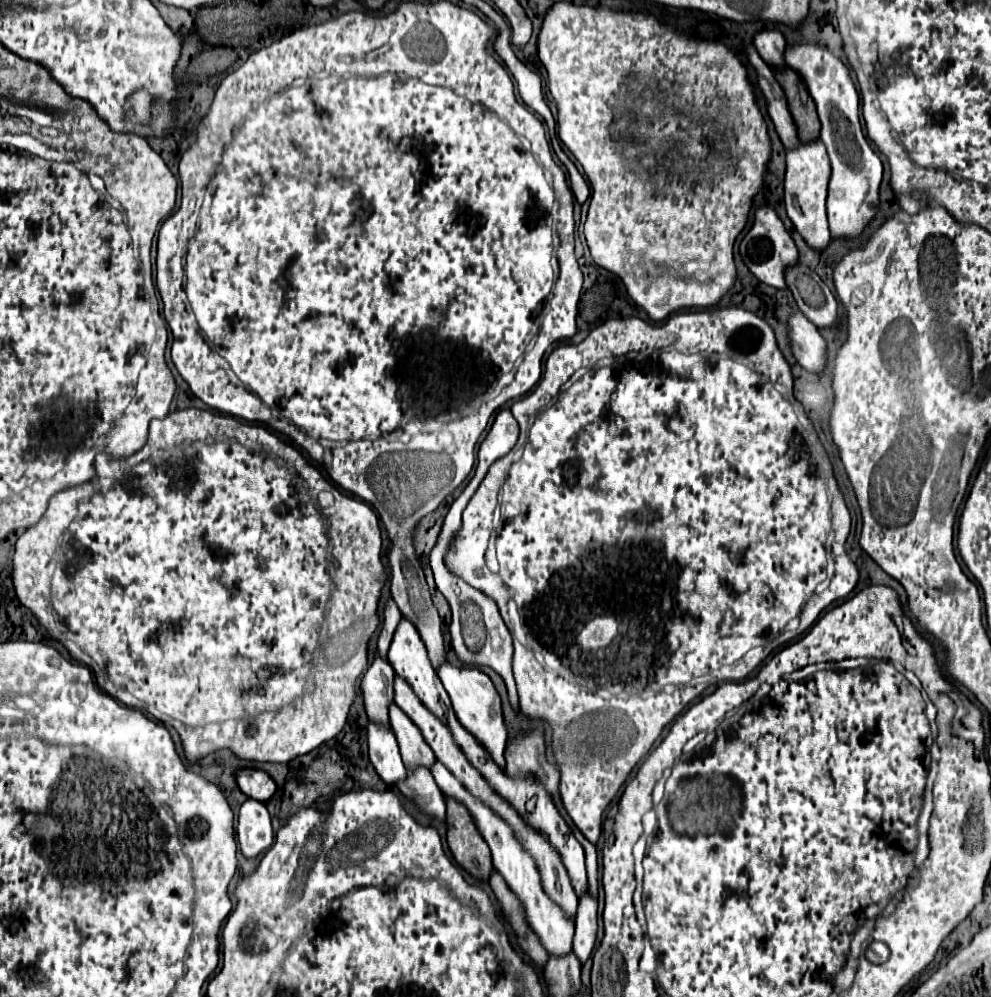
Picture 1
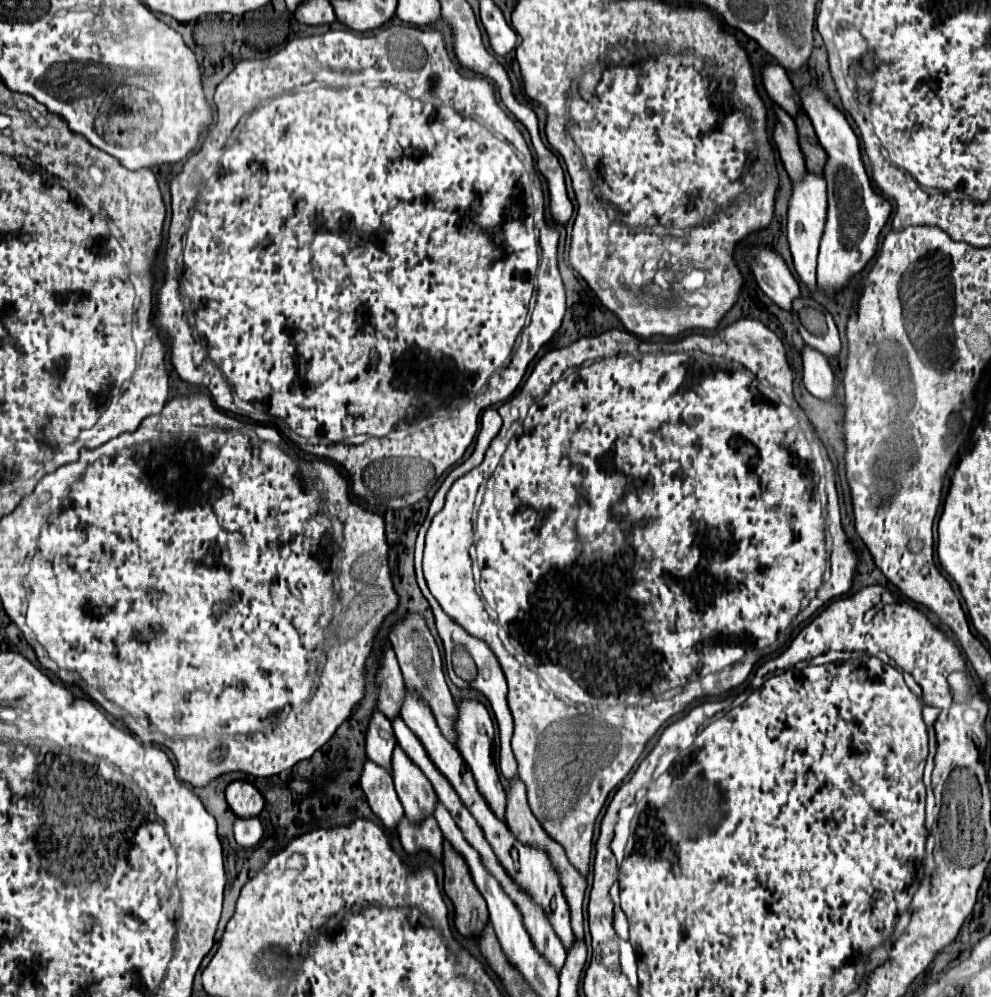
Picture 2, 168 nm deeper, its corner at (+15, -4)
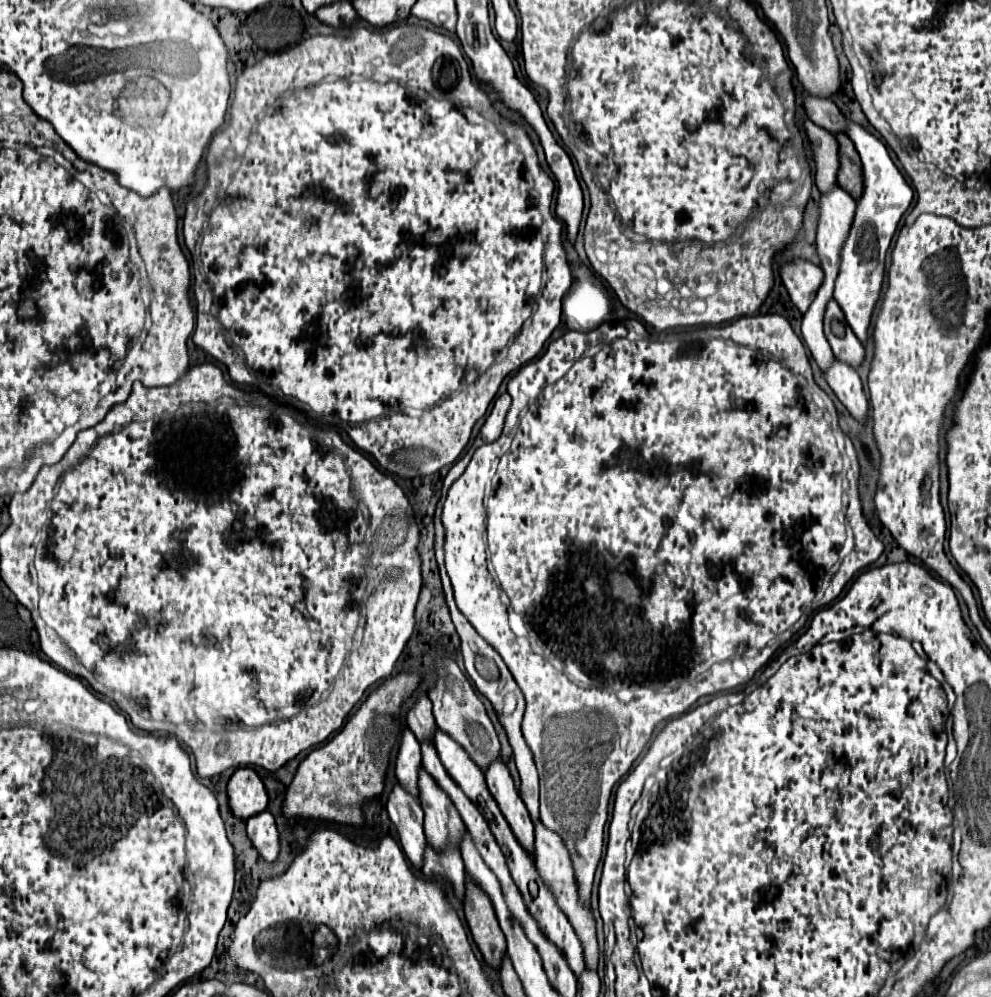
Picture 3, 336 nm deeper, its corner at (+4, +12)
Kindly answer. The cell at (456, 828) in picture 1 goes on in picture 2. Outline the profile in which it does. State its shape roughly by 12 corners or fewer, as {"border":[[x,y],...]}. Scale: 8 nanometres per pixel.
{"border":[[443,842],[445,894],[463,936],[479,936],[487,904],[463,856]]}

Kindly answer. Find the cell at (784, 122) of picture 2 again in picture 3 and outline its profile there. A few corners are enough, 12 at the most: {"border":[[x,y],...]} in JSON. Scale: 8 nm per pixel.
{"border":[[804,122],[814,146],[816,186],[828,194],[838,184],[838,140]]}

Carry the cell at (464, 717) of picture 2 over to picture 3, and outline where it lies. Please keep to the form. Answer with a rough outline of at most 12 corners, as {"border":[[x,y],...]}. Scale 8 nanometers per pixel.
{"border":[[502,760],[486,782],[516,840],[534,858],[534,824]]}

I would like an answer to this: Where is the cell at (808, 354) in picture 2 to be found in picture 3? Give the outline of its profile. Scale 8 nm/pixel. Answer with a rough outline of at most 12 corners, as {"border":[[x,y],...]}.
{"border":[[836,360],[826,380],[858,420],[868,418],[868,400],[854,368]]}

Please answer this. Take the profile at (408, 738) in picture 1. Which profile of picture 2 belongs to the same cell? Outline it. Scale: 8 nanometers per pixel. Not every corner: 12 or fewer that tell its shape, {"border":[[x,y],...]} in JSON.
{"border":[[393,750],[391,776],[409,820],[433,814],[427,776]]}

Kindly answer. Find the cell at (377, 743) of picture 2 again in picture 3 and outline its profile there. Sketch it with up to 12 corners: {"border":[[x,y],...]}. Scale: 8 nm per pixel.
{"border":[[404,730],[396,758],[396,778],[418,798],[422,768],[418,740]]}

